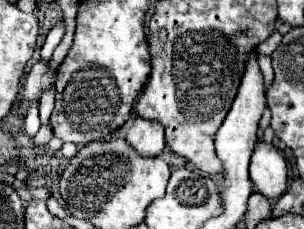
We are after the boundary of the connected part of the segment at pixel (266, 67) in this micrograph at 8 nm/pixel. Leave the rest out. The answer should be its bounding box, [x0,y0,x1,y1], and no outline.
[258,54,274,88]

